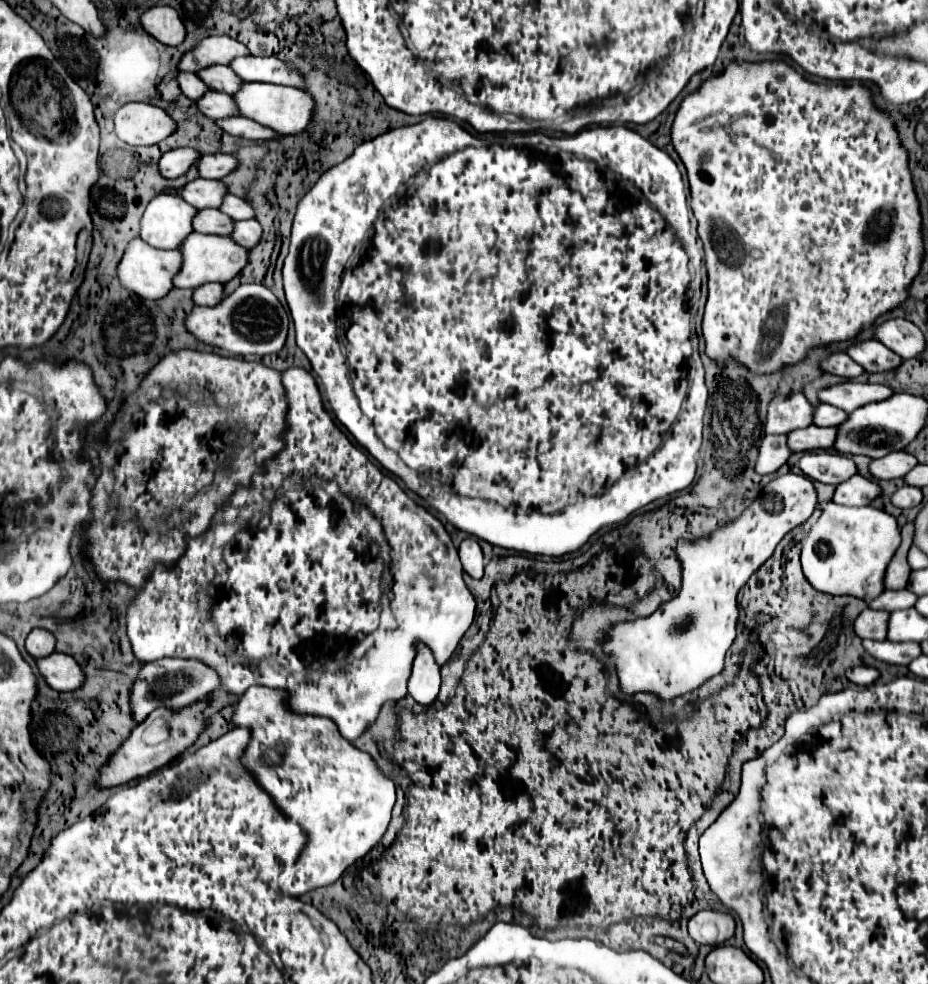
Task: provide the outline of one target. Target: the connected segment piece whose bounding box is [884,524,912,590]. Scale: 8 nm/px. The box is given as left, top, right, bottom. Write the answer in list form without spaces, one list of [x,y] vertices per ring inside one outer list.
[[[906,524],[906,526],[902,526],[902,542],[900,542],[896,554],[892,556],[892,560],[886,568],[886,574],[884,574],[884,588],[886,590],[906,588],[908,572],[912,572],[906,562],[906,554],[908,554],[910,546],[912,546],[912,524]]]

